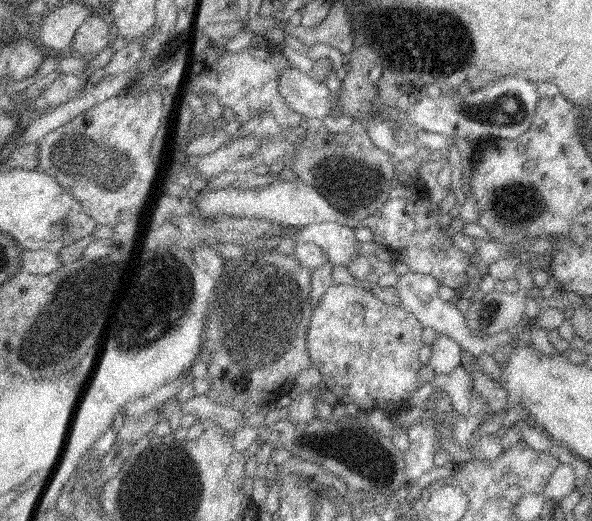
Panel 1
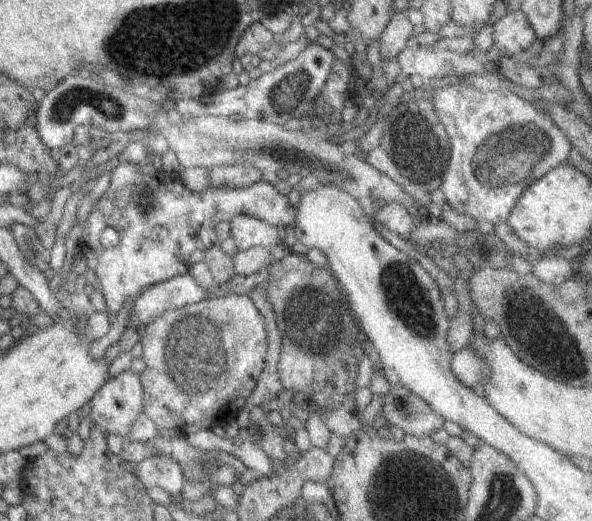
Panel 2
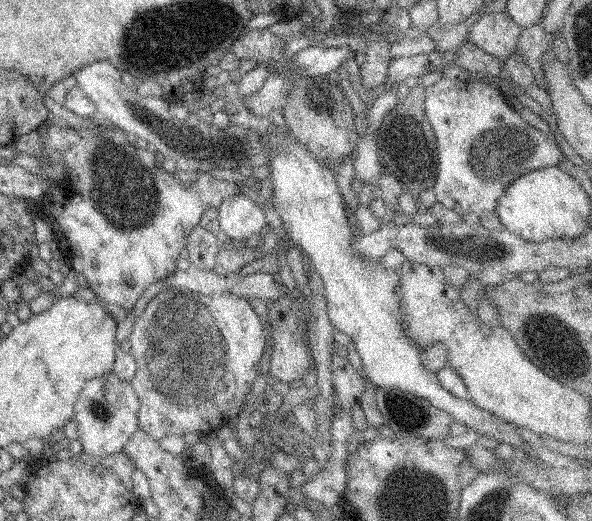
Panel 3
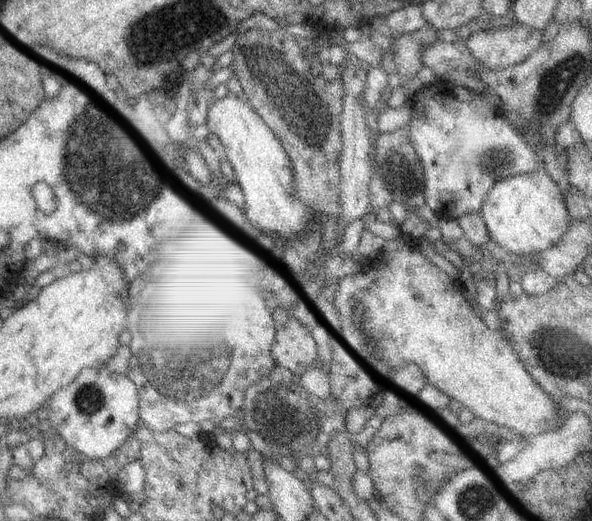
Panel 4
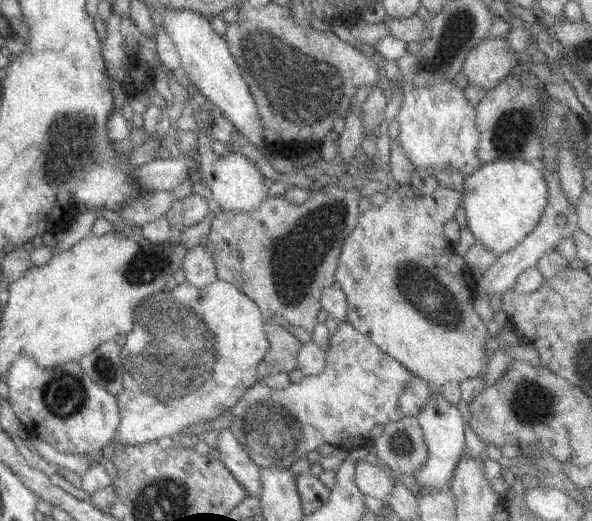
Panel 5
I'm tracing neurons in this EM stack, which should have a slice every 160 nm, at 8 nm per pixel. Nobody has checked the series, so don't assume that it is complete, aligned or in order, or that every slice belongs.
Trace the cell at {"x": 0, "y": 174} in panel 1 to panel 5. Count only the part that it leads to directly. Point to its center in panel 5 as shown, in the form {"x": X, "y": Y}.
{"x": 502, "y": 202}

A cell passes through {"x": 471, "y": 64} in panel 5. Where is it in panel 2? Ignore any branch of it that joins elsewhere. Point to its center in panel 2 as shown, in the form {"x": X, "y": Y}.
{"x": 512, "y": 34}

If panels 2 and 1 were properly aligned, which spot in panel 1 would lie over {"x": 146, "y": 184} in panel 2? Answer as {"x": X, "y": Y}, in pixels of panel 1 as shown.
{"x": 442, "y": 184}

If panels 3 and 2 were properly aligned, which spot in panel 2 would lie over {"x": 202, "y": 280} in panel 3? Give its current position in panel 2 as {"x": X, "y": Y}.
{"x": 204, "y": 282}

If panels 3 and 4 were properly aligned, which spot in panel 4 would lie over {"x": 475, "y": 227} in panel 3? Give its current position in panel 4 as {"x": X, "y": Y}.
{"x": 470, "y": 237}

